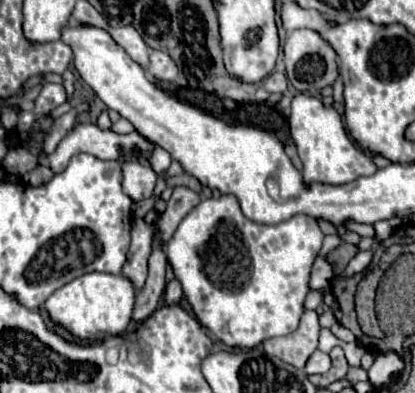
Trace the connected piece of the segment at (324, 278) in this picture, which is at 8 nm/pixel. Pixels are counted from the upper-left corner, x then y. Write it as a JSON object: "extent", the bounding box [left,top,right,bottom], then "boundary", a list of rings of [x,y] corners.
{"extent":[309,257,333,289],"boundary":[[[317,257],[311,269],[311,279],[309,279],[309,289],[325,289],[333,277],[333,267],[325,261],[325,257]]]}

